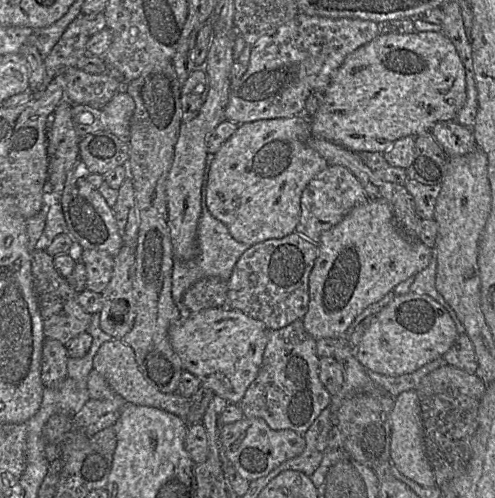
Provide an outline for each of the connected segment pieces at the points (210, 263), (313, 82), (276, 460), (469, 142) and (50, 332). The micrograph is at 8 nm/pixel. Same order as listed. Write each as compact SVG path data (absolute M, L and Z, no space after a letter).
M205 180L201 188L201 216L197 226L197 255L188 261L174 260L172 271L172 299L177 306L181 318L191 315L182 304L184 293L197 281L206 277L219 277L228 282L233 268L240 256L250 247L236 241L229 233L227 227L214 218L206 206L206 186Z
M298 13L279 27L275 34L259 38L251 46L246 72L238 82L231 84L224 110L225 120L241 125L303 115L307 98L314 92L325 92L347 55L375 39L381 32L382 26L369 20Z
M243 417L237 422L223 424L220 440L229 462L249 482L266 476L284 461L300 455L306 445L304 434L291 429L273 430L259 417Z
M457 120L439 121L430 131L448 157L466 155L477 148L472 128L461 125Z
M43 249L31 250L33 287L43 321L45 338L58 340L61 344L66 345L78 334L86 331L91 322L92 314L85 312L78 303L78 293L68 284L66 278L58 273L53 258L54 256Z

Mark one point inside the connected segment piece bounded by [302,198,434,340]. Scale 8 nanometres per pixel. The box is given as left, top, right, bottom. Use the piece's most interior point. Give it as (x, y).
(364, 257)

